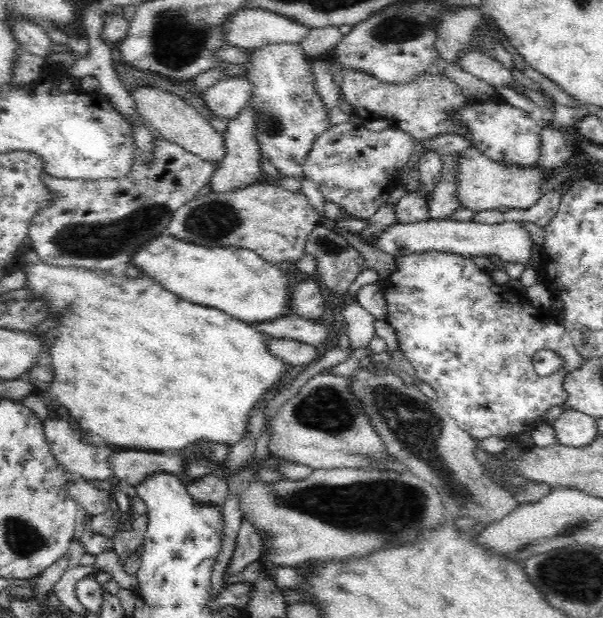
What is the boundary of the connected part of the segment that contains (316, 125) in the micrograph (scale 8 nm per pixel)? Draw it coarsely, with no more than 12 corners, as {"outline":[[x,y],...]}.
{"outline":[[301,43],[250,50],[261,155],[305,177],[333,126]]}

